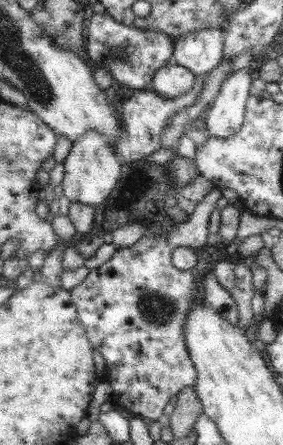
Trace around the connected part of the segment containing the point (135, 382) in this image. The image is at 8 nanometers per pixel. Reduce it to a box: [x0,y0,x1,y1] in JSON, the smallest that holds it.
[70,186,221,421]

